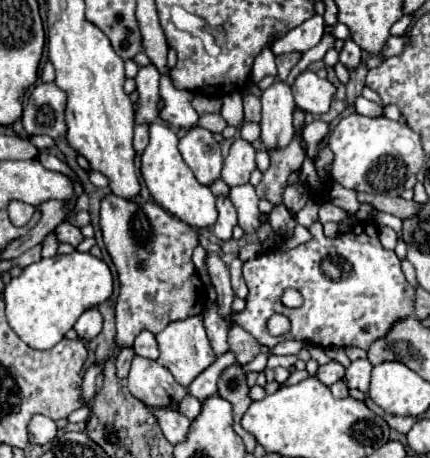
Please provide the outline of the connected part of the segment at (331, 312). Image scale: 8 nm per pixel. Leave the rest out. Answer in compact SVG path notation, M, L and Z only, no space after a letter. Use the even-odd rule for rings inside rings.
M316 222L310 226L312 240L306 244L300 244L288 252L264 252L258 254L256 258L244 262L242 272L244 280L248 284L248 296L246 296L246 310L244 312L234 312L232 320L238 322L246 332L250 332L260 344L272 348L284 340L300 340L308 344L316 344L322 348L328 346L358 346L362 350L368 350L370 344L378 338L384 338L392 326L404 318L414 316L414 288L406 282L404 272L400 268L400 258L396 256L394 250L386 250L380 244L378 238L378 228L372 224L362 224L360 232L344 232L336 238L326 238L322 232L322 224ZM286 288L296 288L304 296L304 304L300 308L286 308L280 302L280 296ZM272 314L284 314L290 320L290 330L282 336L270 336L266 322Z

